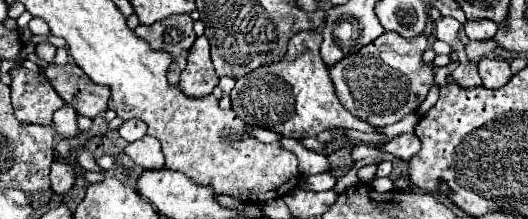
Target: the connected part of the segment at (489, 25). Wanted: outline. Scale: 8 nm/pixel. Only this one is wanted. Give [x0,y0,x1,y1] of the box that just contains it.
[463,20,497,40]

